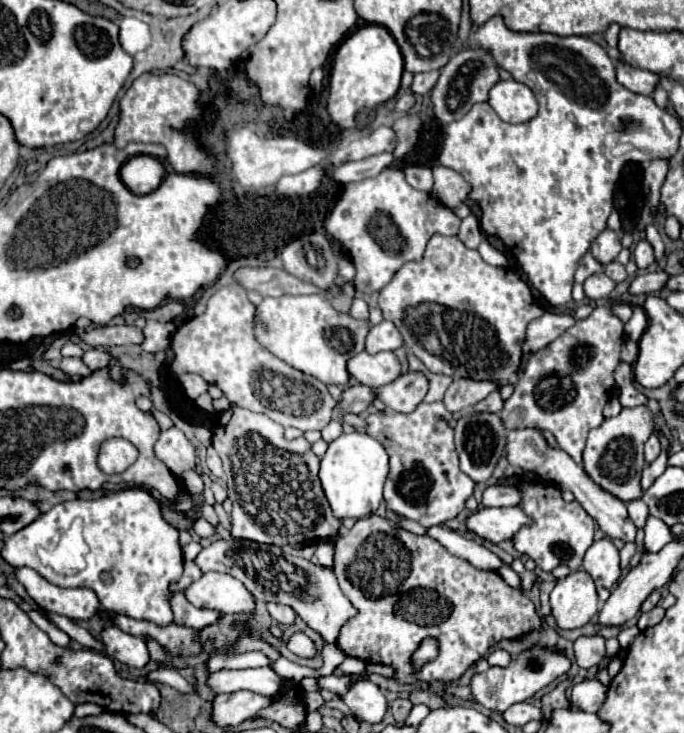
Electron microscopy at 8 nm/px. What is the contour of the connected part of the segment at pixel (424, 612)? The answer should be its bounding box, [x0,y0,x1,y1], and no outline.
[334,514,542,682]

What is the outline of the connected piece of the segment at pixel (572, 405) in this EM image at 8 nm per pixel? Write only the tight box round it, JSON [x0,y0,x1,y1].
[500,306,624,464]

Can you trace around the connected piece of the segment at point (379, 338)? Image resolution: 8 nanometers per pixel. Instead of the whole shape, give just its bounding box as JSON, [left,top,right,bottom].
[366,320,402,354]

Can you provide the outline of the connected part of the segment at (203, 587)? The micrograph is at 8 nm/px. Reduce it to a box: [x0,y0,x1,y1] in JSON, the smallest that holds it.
[184,572,254,614]

